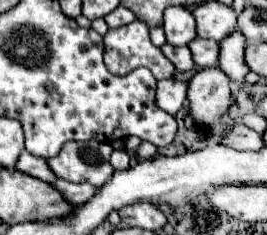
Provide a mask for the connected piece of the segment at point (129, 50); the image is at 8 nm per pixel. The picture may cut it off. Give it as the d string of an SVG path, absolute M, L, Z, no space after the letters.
M134 20L116 30L108 30L108 34L104 36L104 64L116 76L124 76L140 66L146 66L148 70L152 70L156 80L174 78L174 72L176 72L174 66L168 62L168 58L162 54L162 50L150 42L150 28L140 20Z

